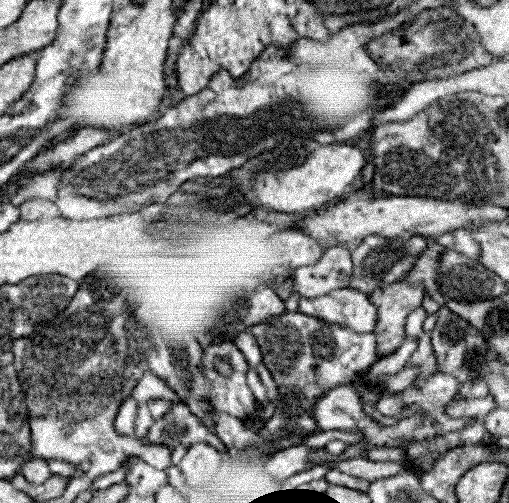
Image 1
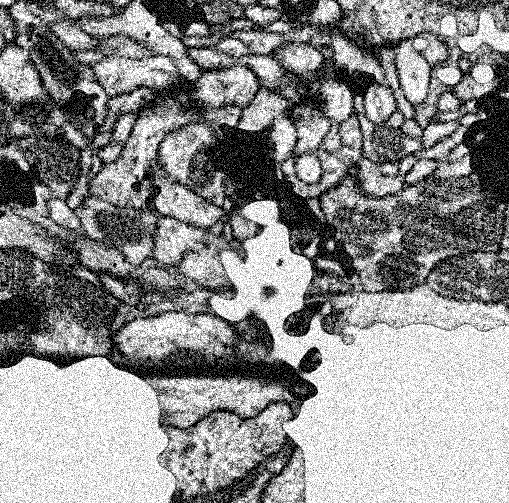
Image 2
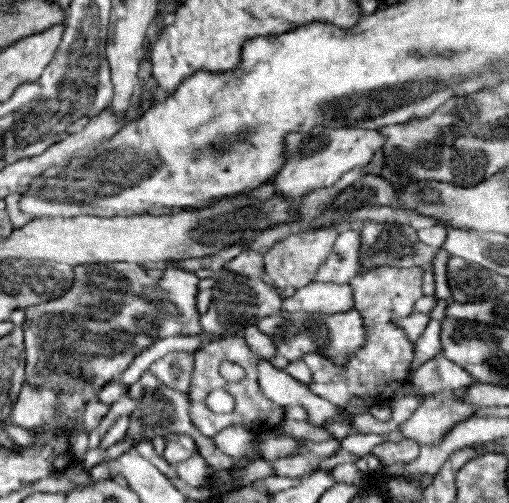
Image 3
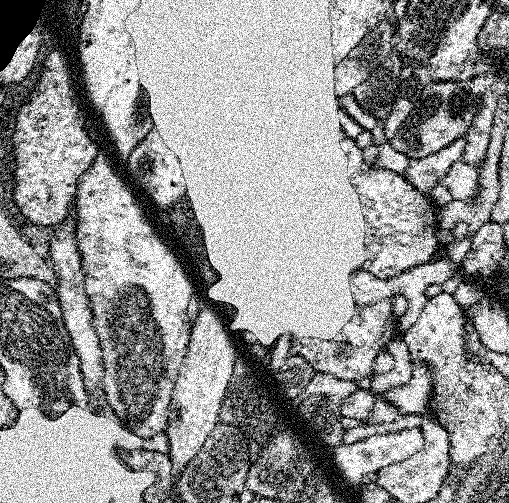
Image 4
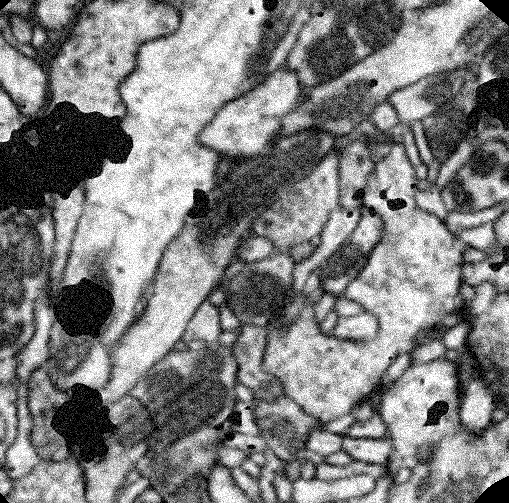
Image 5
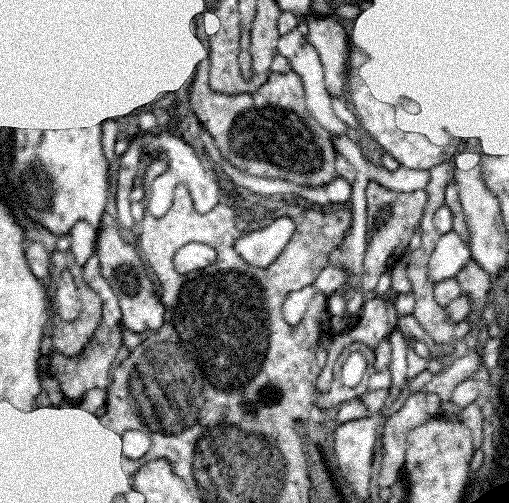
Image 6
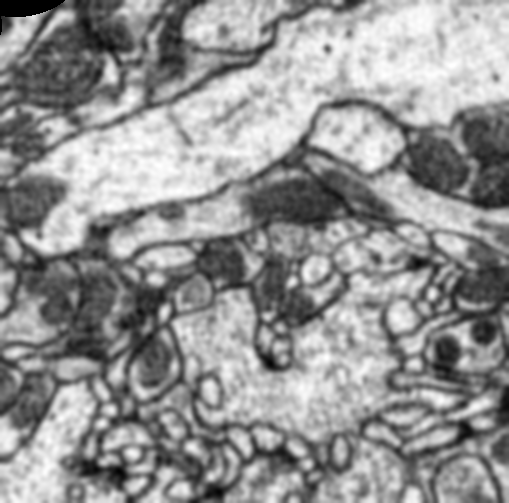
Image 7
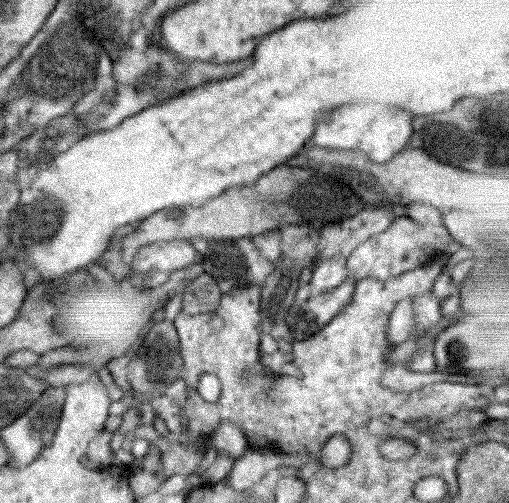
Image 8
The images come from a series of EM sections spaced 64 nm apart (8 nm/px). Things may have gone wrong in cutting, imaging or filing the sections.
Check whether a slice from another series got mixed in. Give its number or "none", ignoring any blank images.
6

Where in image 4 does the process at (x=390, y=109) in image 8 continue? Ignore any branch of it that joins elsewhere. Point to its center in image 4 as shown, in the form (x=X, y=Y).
(x=159, y=167)

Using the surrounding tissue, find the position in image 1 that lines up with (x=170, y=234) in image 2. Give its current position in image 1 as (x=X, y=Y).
(x=343, y=271)

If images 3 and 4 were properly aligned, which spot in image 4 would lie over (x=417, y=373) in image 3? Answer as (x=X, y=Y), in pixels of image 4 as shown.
(x=424, y=187)

